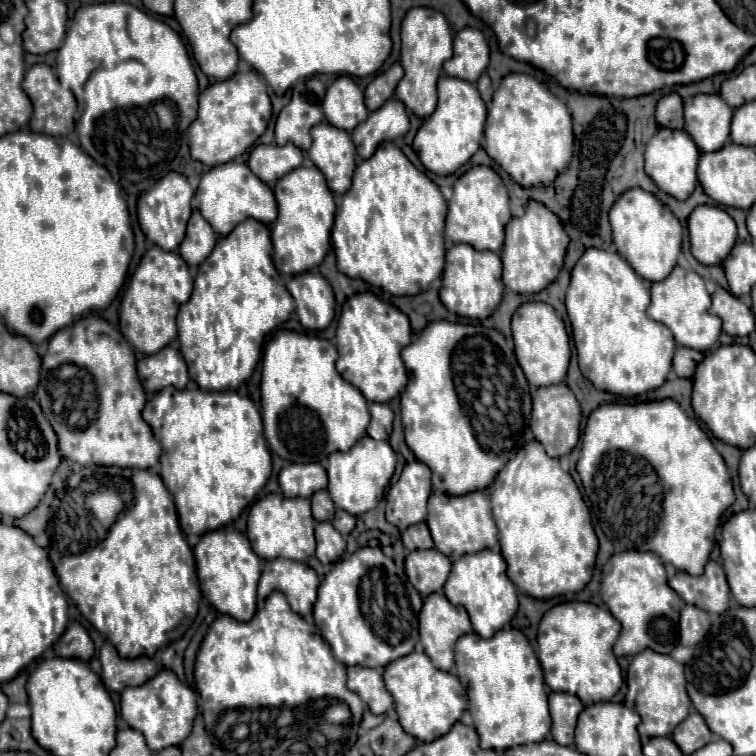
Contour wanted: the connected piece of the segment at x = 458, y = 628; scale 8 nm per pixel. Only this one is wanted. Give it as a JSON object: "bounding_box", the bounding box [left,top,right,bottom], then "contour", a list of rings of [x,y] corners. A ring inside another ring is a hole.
{"bounding_box":[420,593,472,671],"contour":[[[436,593],[426,597],[424,607],[420,611],[420,643],[424,647],[424,653],[432,659],[434,667],[442,671],[450,671],[454,665],[454,643],[458,641],[460,635],[466,635],[472,631],[470,617],[464,611],[464,607],[452,605],[444,593]]]}

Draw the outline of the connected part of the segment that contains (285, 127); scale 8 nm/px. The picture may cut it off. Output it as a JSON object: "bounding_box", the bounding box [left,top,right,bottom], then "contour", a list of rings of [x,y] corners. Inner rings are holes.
{"bounding_box":[276,77,324,151],"contour":[[[316,77],[300,79],[296,87],[292,87],[290,103],[280,111],[276,119],[276,143],[294,143],[302,151],[308,151],[312,137],[310,129],[324,119],[322,99],[324,99],[324,83]]]}

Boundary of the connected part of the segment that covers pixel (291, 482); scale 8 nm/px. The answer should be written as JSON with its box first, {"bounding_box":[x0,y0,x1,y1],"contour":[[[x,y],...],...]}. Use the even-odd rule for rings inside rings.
{"bounding_box":[278,463,328,499],"contour":[[[292,463],[280,471],[278,483],[284,495],[310,499],[316,491],[328,485],[328,477],[320,463]]]}

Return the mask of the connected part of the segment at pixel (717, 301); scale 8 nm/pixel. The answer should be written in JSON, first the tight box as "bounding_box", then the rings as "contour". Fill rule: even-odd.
{"bounding_box":[710,287,754,337],"contour":[[[718,287],[712,295],[710,311],[722,319],[722,331],[732,337],[746,337],[754,331],[754,315],[748,305],[722,287]]]}

